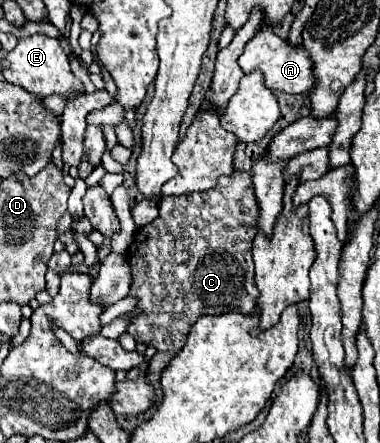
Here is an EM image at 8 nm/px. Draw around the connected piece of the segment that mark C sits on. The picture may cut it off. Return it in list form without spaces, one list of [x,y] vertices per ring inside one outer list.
[[[245,171],[221,177],[215,189],[203,193],[163,197],[157,219],[137,229],[129,245],[129,295],[137,299],[141,313],[133,315],[125,333],[137,343],[175,355],[197,317],[229,311],[249,315],[259,295],[257,287],[253,287],[255,271],[251,257],[255,225],[257,201],[251,175]]]

